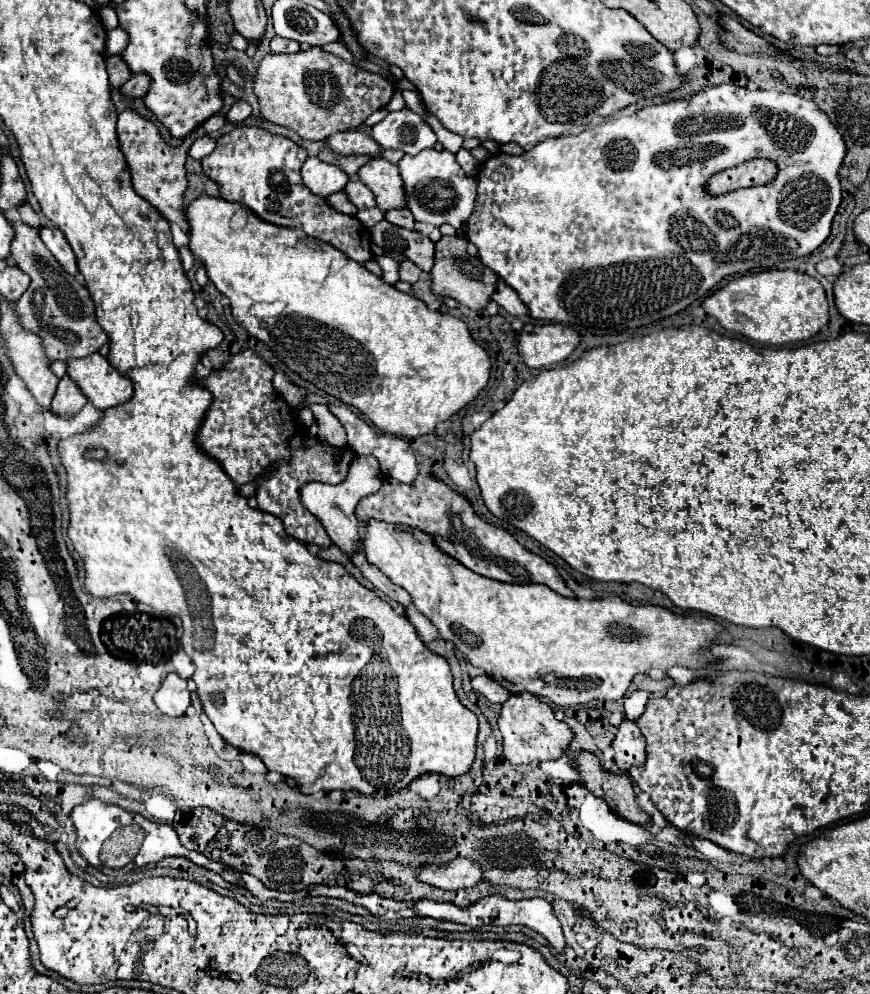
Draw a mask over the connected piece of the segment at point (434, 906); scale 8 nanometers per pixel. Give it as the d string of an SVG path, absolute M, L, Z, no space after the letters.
M343 888L343 900L353 902L353 904L361 904L365 906L371 914L381 916L387 908L387 920L399 920L399 918L415 918L415 916L431 916L437 920L455 920L461 924L467 924L471 928L479 928L481 924L497 924L497 926L509 926L509 924L517 924L517 926L527 926L539 934L543 934L559 952L565 948L565 936L561 932L561 924L553 914L553 908L547 900L543 898L531 898L531 900L507 900L505 896L487 896L477 900L473 906L467 908L459 908L455 904L447 904L447 902L433 902L433 900L419 900L419 904L403 904L401 900L387 900L385 896L375 896L369 894L369 900L361 898L357 892L351 892L347 888Z

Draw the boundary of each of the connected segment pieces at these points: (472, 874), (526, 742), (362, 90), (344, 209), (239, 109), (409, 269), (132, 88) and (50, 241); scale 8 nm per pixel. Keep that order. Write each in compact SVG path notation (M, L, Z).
M457 858L449 864L439 866L423 866L419 872L419 880L437 886L441 890L457 890L469 888L483 880L483 868L467 858Z
M511 694L509 700L503 704L499 714L499 730L503 734L503 750L505 758L513 764L529 764L549 758L559 758L563 750L569 746L573 732L569 726L555 718L553 710L541 702L537 696L531 694Z
M315 46L309 50L299 50L295 54L267 54L257 66L253 78L253 92L259 102L259 112L265 120L287 126L305 140L325 140L331 132L363 126L375 110L389 104L395 88L385 76L373 74Z
M345 192L331 194L331 198L327 198L327 204L329 204L329 206L333 206L333 208L335 208L337 212L341 212L341 214L349 214L349 216L355 216L355 214L357 214L355 206L347 200Z
M237 100L231 110L227 112L227 120L229 122L243 122L247 116L251 114L251 106L245 100Z
M404 260L400 263L399 279L411 285L415 284L422 273L422 270L410 260Z
M141 72L141 74L133 74L131 80L121 86L121 92L125 96L145 96L149 86L151 86L151 78Z
M39 228L39 236L41 236L43 244L51 250L51 254L57 258L57 262L63 266L63 270L67 270L69 274L75 276L77 260L75 260L71 246L67 244L63 232L59 228Z

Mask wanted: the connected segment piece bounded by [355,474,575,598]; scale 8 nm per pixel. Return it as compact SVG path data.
M419 474L413 486L401 484L391 478L383 478L383 488L361 500L355 512L363 522L375 518L391 524L407 524L431 534L435 544L443 552L447 552L473 572L479 572L481 576L513 584L545 584L561 596L575 598L575 592L565 586L555 566L545 562L541 556L525 550L503 528L483 522L477 514L473 514L471 504L453 488L443 484L439 478Z

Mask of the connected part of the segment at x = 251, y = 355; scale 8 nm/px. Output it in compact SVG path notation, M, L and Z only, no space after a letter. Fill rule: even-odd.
M253 350L237 354L217 374L199 378L199 384L213 394L213 404L207 410L197 436L199 446L209 456L219 460L235 484L257 480L273 460L279 460L277 470L267 480L259 482L259 490L255 494L257 506L281 518L287 534L295 536L295 540L329 546L331 540L321 522L301 506L299 488L311 480L339 484L347 476L355 452L349 446L333 448L319 440L309 442L307 448L303 448L305 438L301 436L307 434L307 430L303 430L301 424L295 424L295 418L289 416L289 404L283 400L283 396L279 396L279 392L275 392L271 380L273 368L265 364Z

